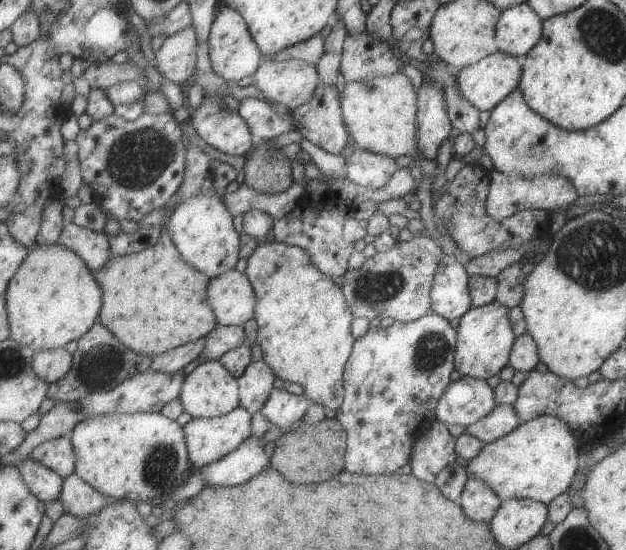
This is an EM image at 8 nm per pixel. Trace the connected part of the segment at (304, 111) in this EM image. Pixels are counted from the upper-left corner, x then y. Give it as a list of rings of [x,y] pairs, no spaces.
[[[321,81],[312,100],[294,110],[293,117],[298,125],[298,132],[302,137],[322,147],[325,151],[332,154],[340,154],[344,151],[344,147],[348,145],[348,139],[350,139],[351,134],[344,121],[341,95],[338,95],[335,85]]]

